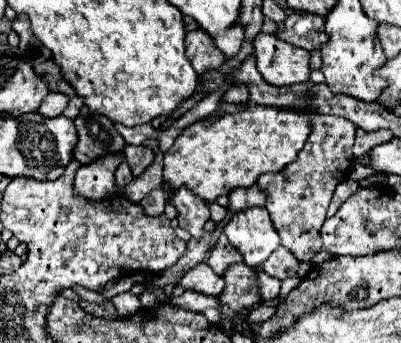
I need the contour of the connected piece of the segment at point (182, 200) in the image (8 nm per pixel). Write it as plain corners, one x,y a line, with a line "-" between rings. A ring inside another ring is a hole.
180,188
172,194
172,204
178,210
178,226
188,230
192,238
204,236
204,224
210,218
208,204
196,196
190,194
190,190

